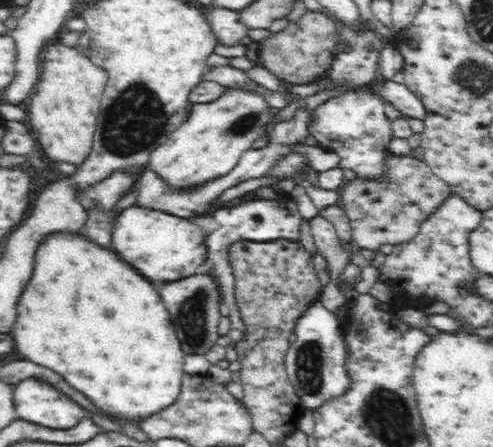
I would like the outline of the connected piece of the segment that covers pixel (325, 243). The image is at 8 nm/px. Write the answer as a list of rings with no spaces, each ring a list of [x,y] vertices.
[[[317,214],[309,218],[308,221],[317,254],[326,260],[331,284],[334,284],[335,278],[341,275],[347,264],[351,263],[354,255],[348,254],[345,247],[339,243],[341,239],[335,230],[335,226],[324,216]]]

